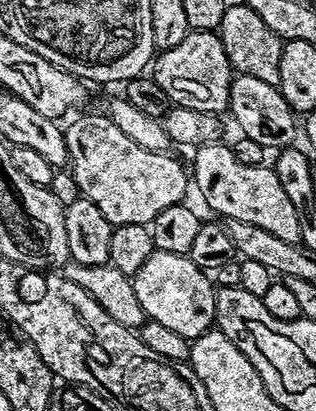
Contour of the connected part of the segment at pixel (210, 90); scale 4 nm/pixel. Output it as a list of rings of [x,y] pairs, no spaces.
[[[190,30],[189,35],[175,45],[175,49],[167,49],[156,56],[151,78],[157,82],[159,89],[163,89],[163,93],[167,93],[170,104],[221,113],[229,106],[235,72],[217,31]]]

